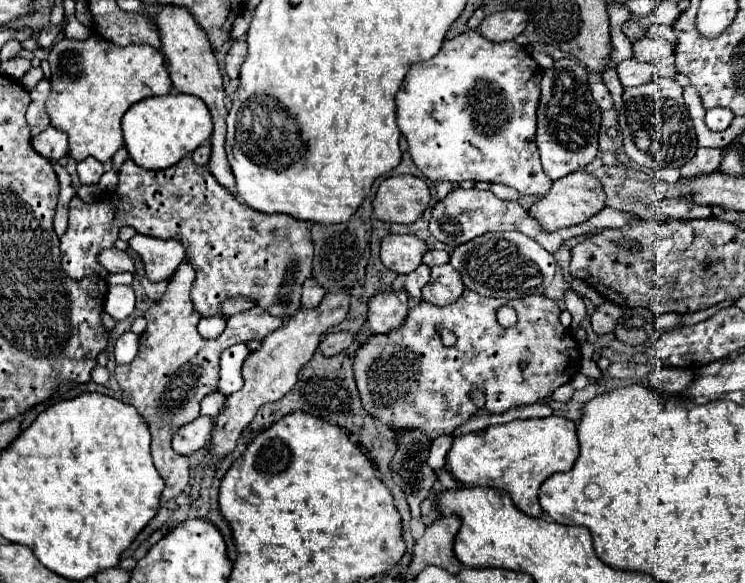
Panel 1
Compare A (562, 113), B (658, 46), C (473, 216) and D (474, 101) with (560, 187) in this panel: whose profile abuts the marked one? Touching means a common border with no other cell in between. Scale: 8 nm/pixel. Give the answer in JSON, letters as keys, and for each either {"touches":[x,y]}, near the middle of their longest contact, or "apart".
{"A":{"touches":[568,174]},"B":"apart","C":{"touches":[562,228]},"D":{"touches":[547,191]}}

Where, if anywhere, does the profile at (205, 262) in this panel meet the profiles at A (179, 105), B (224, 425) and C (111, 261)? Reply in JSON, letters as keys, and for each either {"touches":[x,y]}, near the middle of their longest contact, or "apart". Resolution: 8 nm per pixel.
{"A":{"touches":[156,169]},"B":{"touches":[292,314]},"C":{"touches":[99,261]}}

